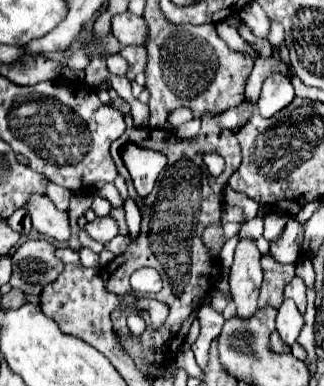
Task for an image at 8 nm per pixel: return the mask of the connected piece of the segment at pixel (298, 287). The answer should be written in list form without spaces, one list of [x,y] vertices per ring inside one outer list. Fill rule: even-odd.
[[[295,276],[287,286],[285,286],[285,298],[293,298],[297,308],[301,312],[305,312],[305,306],[307,306],[307,298],[305,298],[305,282],[303,278]]]

